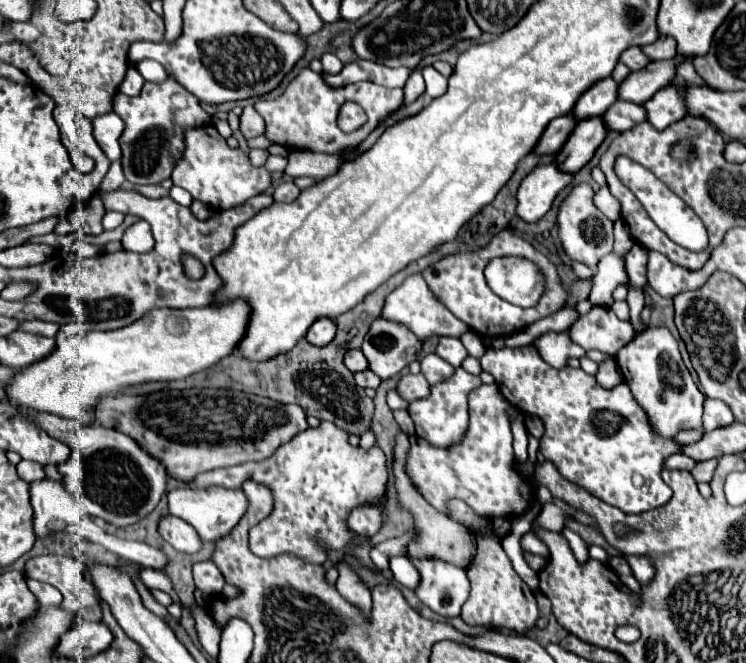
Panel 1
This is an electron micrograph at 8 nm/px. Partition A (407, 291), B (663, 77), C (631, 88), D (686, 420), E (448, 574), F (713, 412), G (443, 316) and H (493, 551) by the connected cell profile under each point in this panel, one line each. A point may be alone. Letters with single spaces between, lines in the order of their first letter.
A G
B C
D
E
F
H

